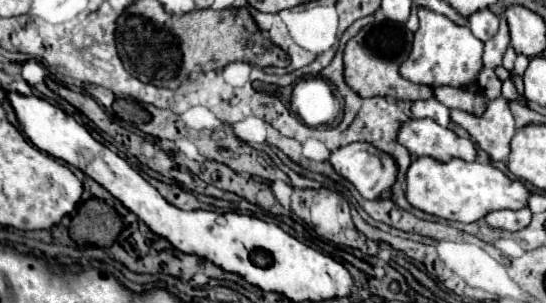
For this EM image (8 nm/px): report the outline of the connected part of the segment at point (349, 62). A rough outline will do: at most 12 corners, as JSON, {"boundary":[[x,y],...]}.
{"boundary":[[363,27],[343,51],[345,83],[361,97],[431,99],[401,79],[413,33]]}

